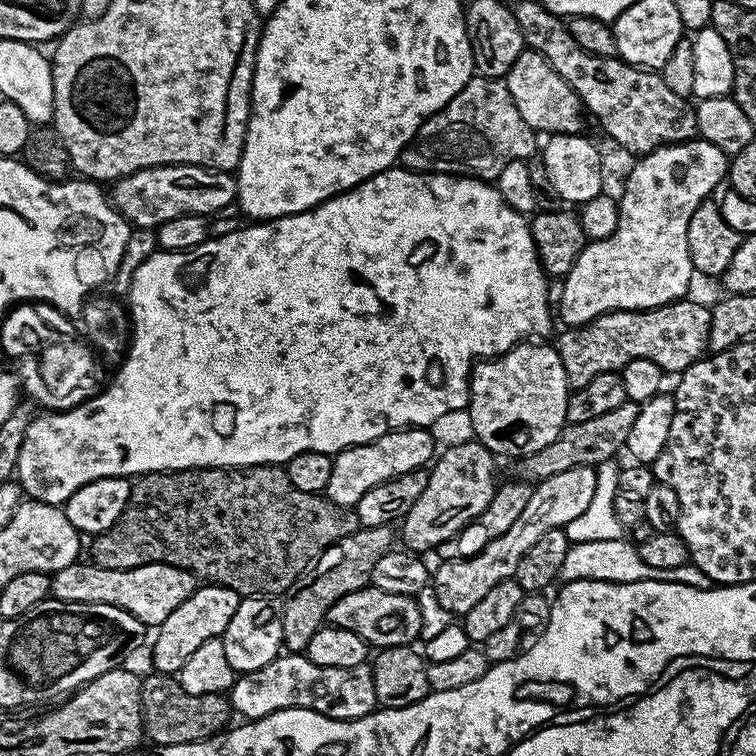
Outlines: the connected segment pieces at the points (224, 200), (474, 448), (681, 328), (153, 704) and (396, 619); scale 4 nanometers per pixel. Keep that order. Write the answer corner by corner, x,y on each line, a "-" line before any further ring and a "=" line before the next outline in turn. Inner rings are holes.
167,164
138,170
115,181
110,199
129,225
137,228
159,228
162,222
178,218
178,214
198,214
211,217
212,212
236,204
236,178
233,173
197,164
=
467,438
461,444
452,444
439,453
428,472
426,490
422,490
418,502
410,506
398,528
398,536
404,539
403,547
413,554
431,553
446,538
461,532
478,514
490,506
498,487
496,480
497,457
475,438
=
692,299
675,300
673,304
642,308
638,312
608,312
589,324
565,327
565,332
554,340
554,347
562,358
562,370
566,370
569,389
586,386
590,378
598,378
603,372
619,372
634,358
650,358
650,362
658,362
668,374
685,372
695,360
705,355
712,317
707,303
699,304
=
172,674
144,676
140,686
144,735
153,745
189,744
208,740
229,727
234,713
229,697
224,694
186,694
179,679
=
374,587
359,588
346,594
330,606
327,623
334,628
354,630
373,649
397,648
399,644
415,645
420,640
421,615
415,599
402,594
390,594

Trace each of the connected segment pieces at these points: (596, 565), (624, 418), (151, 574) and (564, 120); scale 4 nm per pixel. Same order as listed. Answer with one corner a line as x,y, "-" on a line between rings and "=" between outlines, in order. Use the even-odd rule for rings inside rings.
628,538
572,544
566,554
566,562
562,562
559,579
564,582
569,580
601,580
611,584
629,584
630,582
653,580
654,582
694,586
695,588
713,587
712,579
706,574
702,574
702,570
698,570
698,566
694,566
690,562
678,566
674,570
658,570
654,566
646,566
646,562
642,562
637,545
=
626,402
618,406
618,410
610,410
610,414
601,414
598,418
589,418
587,422
565,423
558,438
554,438
550,446
542,446
542,450
529,456
521,456
515,461
515,475
521,480
539,482
546,478
554,478
554,474
562,474
562,470
574,470
574,466
596,468
613,459
617,455
615,452
619,448
621,451
627,445
634,418
638,418
639,413
639,404
=
77,562
51,573
51,578
51,599
62,602
98,602
118,606
122,610
134,614
134,618
141,620
145,626
158,626
162,622
166,622
166,618
170,618
170,613
178,610
178,606
182,606
182,602
186,602
186,598
190,598
190,594
194,594
198,587
197,577
193,576
191,572
169,564
147,564
130,570
106,570
91,562
=
531,50
518,54
514,66
510,66
506,83
510,98
514,98
514,106
518,106
518,114
522,114
526,126
530,126
533,132
575,136
585,131
586,109
578,94
544,61
542,54

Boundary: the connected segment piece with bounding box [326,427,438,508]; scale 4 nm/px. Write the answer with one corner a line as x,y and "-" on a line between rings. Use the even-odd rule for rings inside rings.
427,427
398,428
394,432
387,432
385,436
379,436
371,444
355,444
352,448
335,453
326,489
328,499
338,506
355,508
358,498
362,498
366,490
371,490
390,478
398,478
398,474
410,474
410,470
431,465
438,447
436,448
435,438
428,432
431,431

